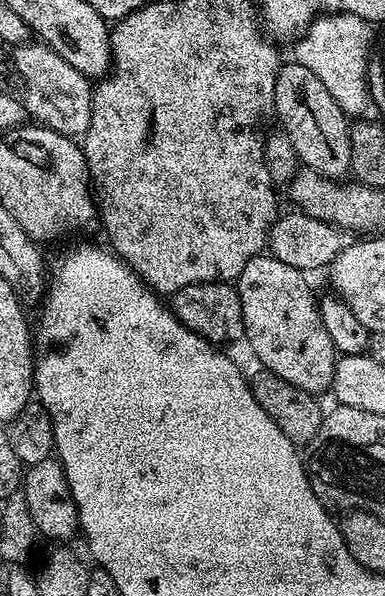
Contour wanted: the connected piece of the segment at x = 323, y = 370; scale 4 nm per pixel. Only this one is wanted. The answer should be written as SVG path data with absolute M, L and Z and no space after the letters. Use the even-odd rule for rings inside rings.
M271 253L255 255L246 261L246 269L242 269L240 278L235 280L236 292L242 301L242 317L244 318L244 338L250 341L261 358L265 372L272 372L284 378L300 391L320 397L332 386L332 378L336 372L338 352L334 341L330 341L330 333L326 333L326 325L320 316L320 303L314 292L308 288L305 272L294 269L294 265L286 265L286 261L278 261Z

